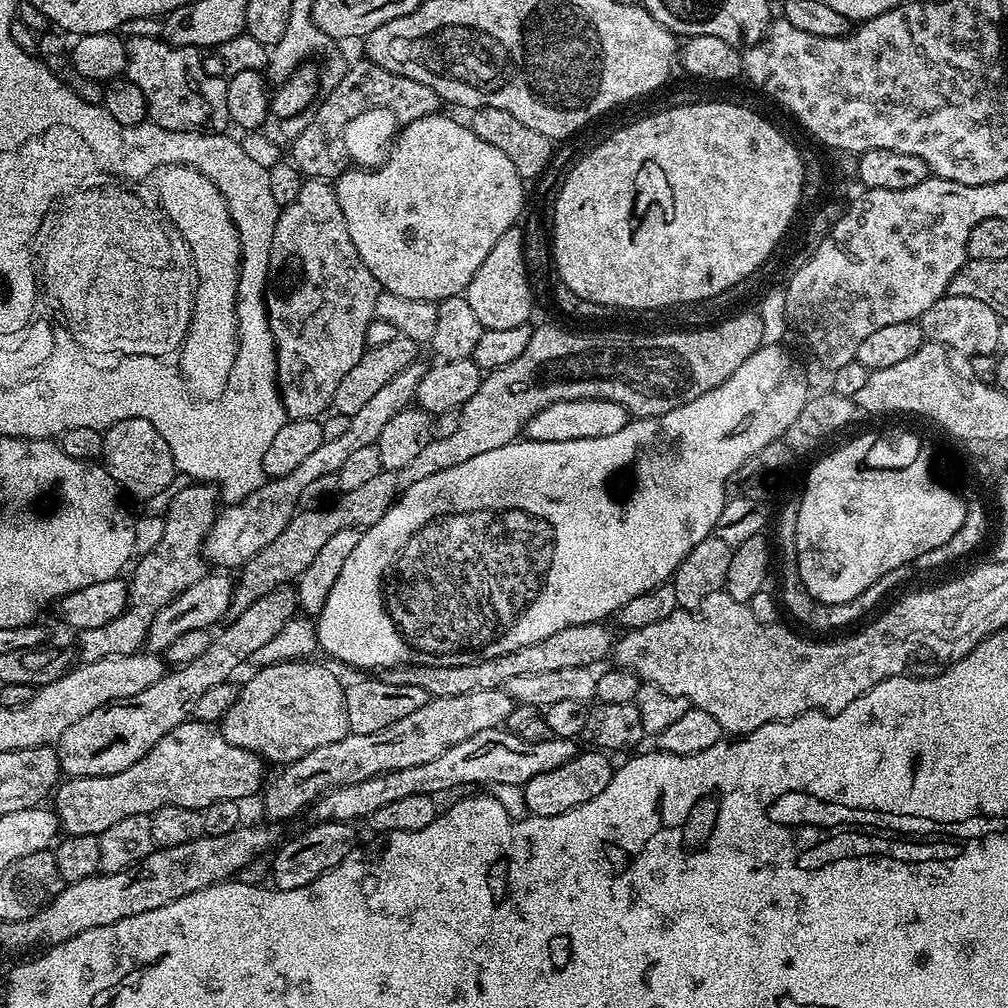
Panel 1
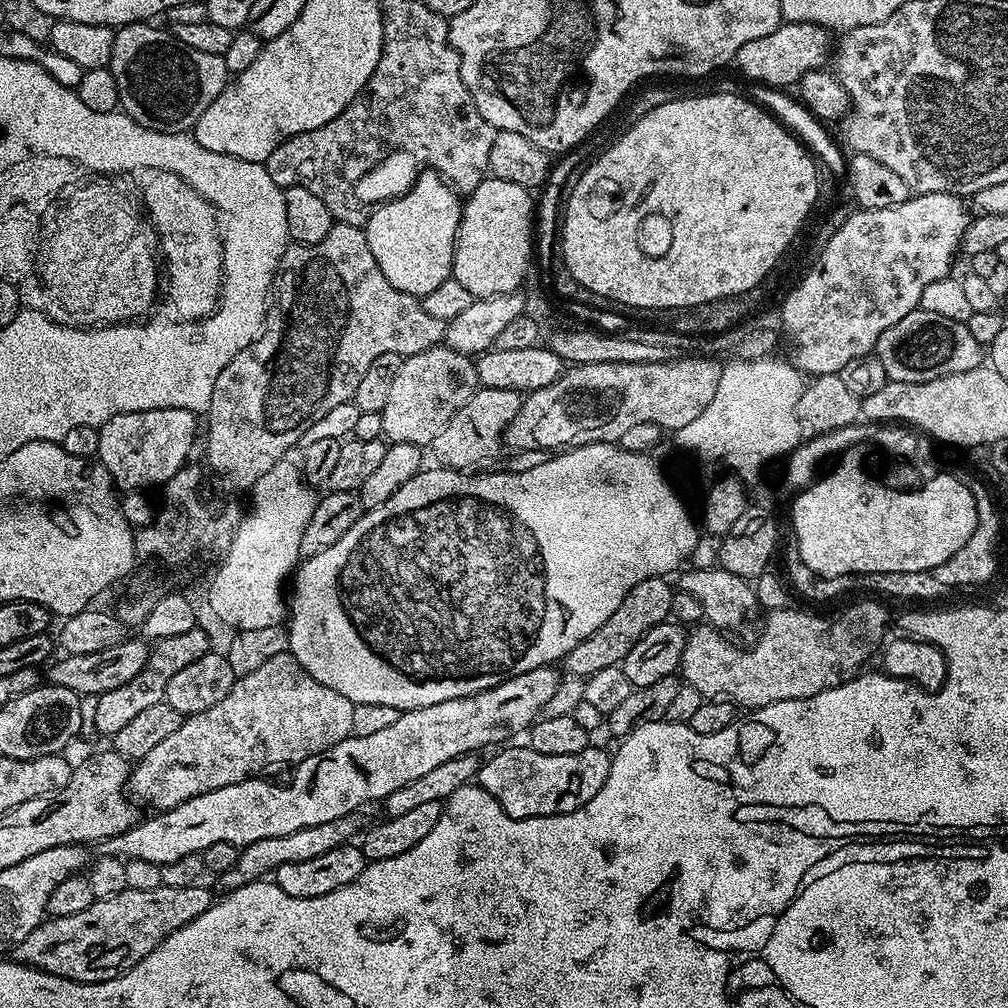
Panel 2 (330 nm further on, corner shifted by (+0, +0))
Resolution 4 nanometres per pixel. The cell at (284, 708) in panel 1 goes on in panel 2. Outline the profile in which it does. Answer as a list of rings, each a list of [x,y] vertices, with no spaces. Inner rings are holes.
[[[291,655],[274,656],[232,683],[230,694],[222,698],[210,710],[202,710],[193,716],[185,716],[178,730],[170,734],[146,758],[135,761],[130,772],[130,792],[137,801],[145,800],[152,810],[177,808],[182,802],[222,786],[237,784],[243,780],[264,774],[275,764],[295,766],[311,756],[319,756],[338,742],[352,735],[350,721],[354,704],[338,690],[322,686],[313,676],[301,668]]]

